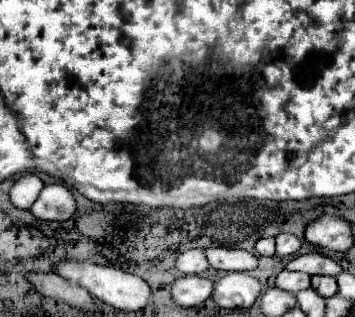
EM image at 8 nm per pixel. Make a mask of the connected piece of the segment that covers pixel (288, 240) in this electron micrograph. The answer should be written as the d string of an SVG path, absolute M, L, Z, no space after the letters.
M280 233L276 237L276 253L282 255L282 257L296 253L300 249L300 245L302 245L300 239L296 235L292 235L292 233Z

